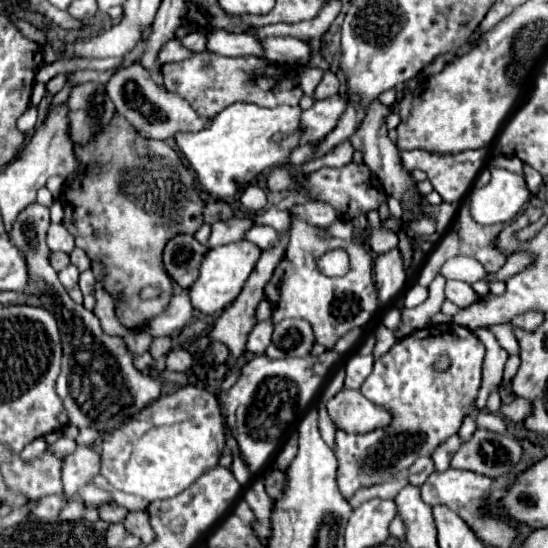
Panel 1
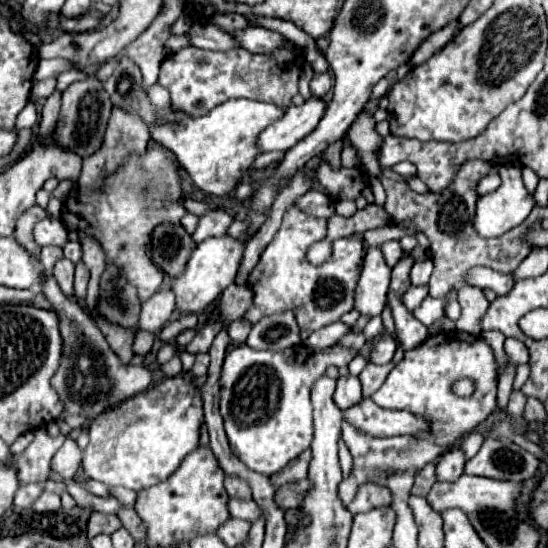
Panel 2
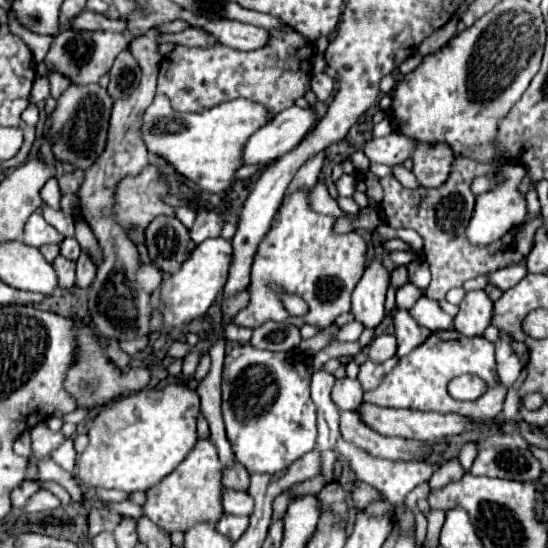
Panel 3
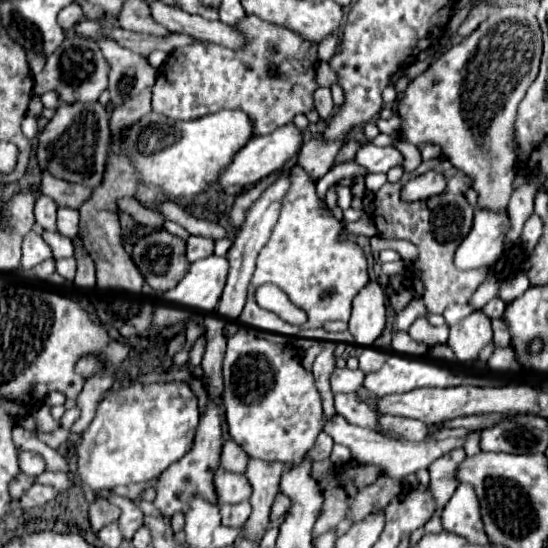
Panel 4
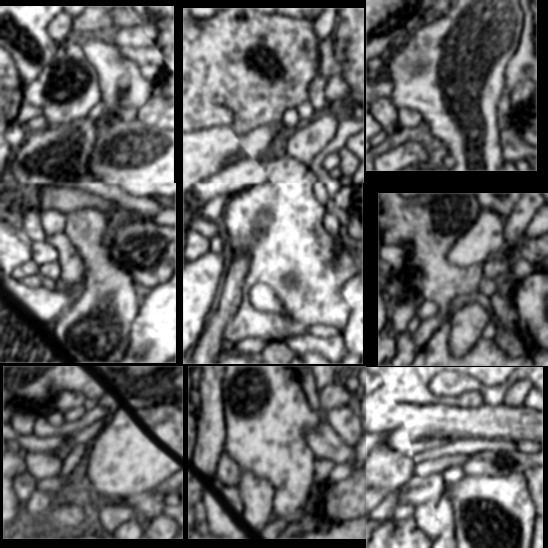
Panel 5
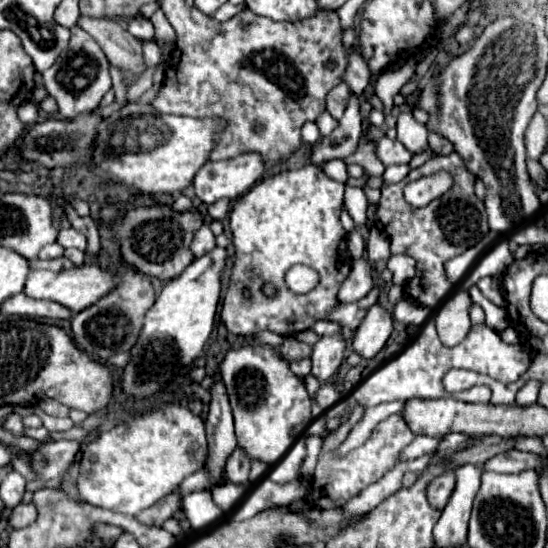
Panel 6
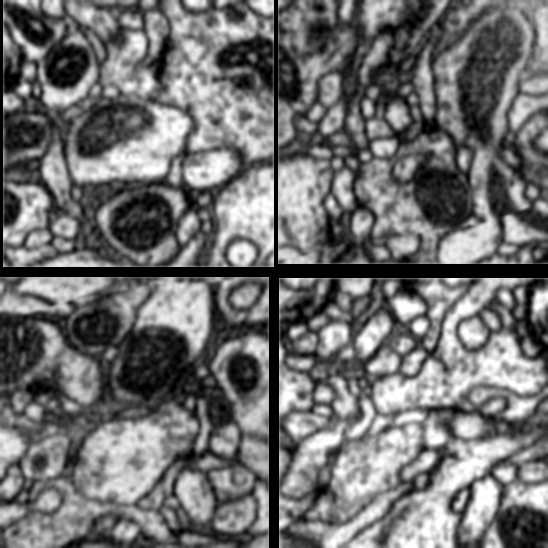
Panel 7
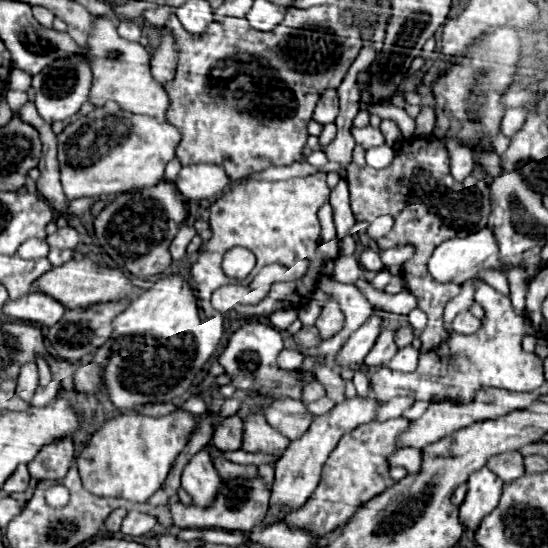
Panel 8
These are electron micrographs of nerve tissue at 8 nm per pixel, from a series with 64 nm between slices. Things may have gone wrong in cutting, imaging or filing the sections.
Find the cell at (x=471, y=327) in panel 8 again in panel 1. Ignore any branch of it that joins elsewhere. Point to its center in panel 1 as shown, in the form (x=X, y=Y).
(x=460, y=293)

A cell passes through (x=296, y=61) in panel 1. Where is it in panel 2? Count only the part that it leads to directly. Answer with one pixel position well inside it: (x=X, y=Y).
(x=262, y=41)

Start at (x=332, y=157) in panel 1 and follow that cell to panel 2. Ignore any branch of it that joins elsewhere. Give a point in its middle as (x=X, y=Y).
(x=333, y=154)

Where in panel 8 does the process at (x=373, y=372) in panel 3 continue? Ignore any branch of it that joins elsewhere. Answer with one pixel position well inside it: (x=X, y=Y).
(x=384, y=350)

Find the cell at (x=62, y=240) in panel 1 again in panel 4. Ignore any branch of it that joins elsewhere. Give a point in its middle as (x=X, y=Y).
(x=35, y=250)

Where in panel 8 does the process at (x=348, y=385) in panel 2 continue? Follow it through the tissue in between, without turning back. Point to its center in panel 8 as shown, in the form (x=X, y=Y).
(x=314, y=390)

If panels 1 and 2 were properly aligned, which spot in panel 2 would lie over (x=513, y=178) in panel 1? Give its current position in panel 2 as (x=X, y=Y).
(x=523, y=185)

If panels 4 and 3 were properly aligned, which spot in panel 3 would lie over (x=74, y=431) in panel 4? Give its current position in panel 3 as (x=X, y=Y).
(x=72, y=441)

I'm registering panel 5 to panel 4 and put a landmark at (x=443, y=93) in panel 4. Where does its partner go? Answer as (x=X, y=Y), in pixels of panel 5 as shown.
(x=424, y=63)

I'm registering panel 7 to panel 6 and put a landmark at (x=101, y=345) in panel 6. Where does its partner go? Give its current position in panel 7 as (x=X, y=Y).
(x=99, y=338)

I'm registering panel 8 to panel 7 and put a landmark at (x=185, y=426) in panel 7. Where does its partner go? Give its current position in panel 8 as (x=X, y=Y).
(x=191, y=422)

